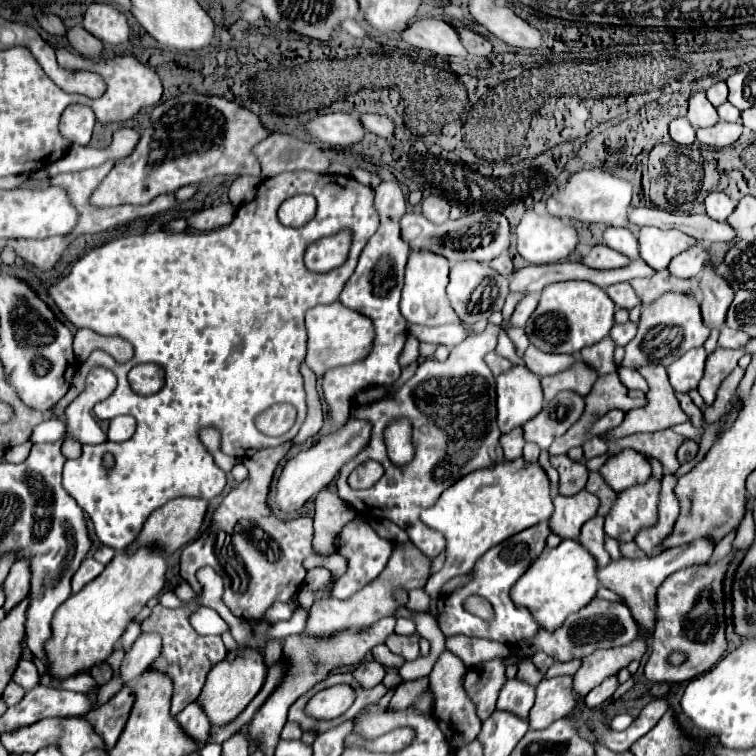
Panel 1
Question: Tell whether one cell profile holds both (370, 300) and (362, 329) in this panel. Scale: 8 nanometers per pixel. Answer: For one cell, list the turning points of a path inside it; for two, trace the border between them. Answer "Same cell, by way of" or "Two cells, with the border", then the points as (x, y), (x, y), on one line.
Two cells, with the border (327, 371), (365, 358), (371, 352), (375, 336), (372, 321), (369, 318), (351, 308), (346, 308), (343, 303), (338, 301)

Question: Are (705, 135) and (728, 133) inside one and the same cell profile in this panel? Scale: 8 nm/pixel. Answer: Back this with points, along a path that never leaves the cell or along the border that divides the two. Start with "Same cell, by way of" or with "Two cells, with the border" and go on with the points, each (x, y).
Same cell, by way of (716, 135)

